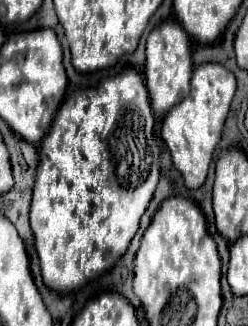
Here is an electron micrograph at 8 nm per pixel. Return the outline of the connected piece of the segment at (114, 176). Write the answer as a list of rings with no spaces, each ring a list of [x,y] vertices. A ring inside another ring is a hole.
[[[125,66],[117,76],[107,78],[97,88],[69,92],[65,96],[65,100],[61,102],[47,136],[39,144],[39,166],[37,166],[37,174],[35,174],[33,200],[31,200],[31,230],[35,236],[35,248],[39,254],[43,282],[47,288],[51,288],[55,292],[77,290],[77,288],[85,286],[89,280],[93,280],[95,276],[99,276],[101,272],[111,270],[111,266],[117,262],[117,258],[121,258],[125,254],[131,238],[135,236],[135,230],[139,228],[139,220],[151,202],[151,196],[153,196],[157,180],[159,180],[159,146],[157,146],[155,136],[153,136],[153,126],[155,126],[155,118],[153,118],[149,94],[147,94],[147,88],[145,88],[141,74],[133,66]]]

